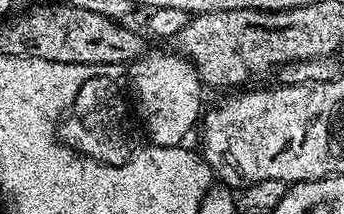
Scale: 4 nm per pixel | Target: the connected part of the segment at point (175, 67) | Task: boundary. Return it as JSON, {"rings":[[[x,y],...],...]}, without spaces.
{"rings":[[[157,50],[154,54],[142,53],[136,62],[128,67],[131,106],[136,117],[145,125],[149,133],[148,141],[155,146],[179,146],[186,141],[189,133],[194,133],[203,114],[201,90],[203,83],[197,69],[182,58],[180,53],[164,54]]]}

